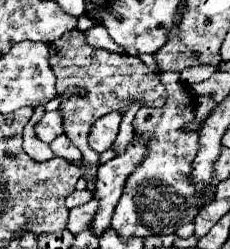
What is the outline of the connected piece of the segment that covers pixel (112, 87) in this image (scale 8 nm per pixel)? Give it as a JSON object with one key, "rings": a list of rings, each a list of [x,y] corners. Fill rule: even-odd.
{"rings":[[[78,28],[72,30],[70,34],[64,34],[48,48],[50,48],[50,68],[56,74],[56,96],[62,96],[60,112],[64,114],[64,134],[82,152],[84,164],[98,166],[100,154],[96,154],[88,146],[90,128],[98,118],[110,114],[110,110],[118,110],[120,114],[124,114],[128,104],[132,102],[152,108],[164,106],[166,102],[166,90],[156,70],[150,70],[138,56],[112,54],[108,50],[92,48],[90,44],[86,44],[86,36]],[[72,88],[84,88],[86,94],[84,96],[74,94],[70,92]]]}

